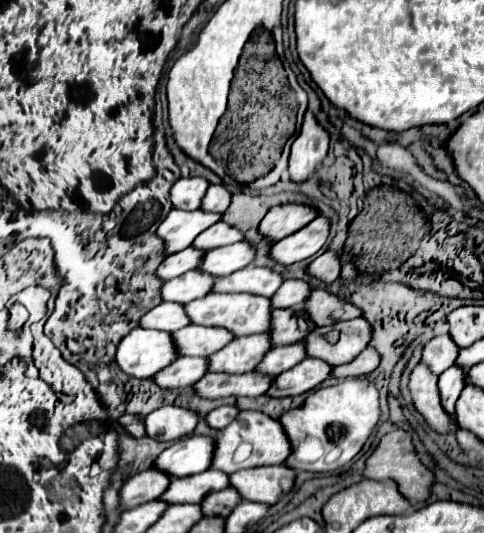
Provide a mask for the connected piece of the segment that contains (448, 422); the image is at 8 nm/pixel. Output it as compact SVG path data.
M416 365L408 377L408 391L412 397L414 409L422 415L426 425L432 431L448 433L448 431L458 429L458 425L454 423L454 417L446 419L446 411L442 411L442 407L440 407L436 381L438 381L438 377L430 375L430 371L426 371L426 367Z

